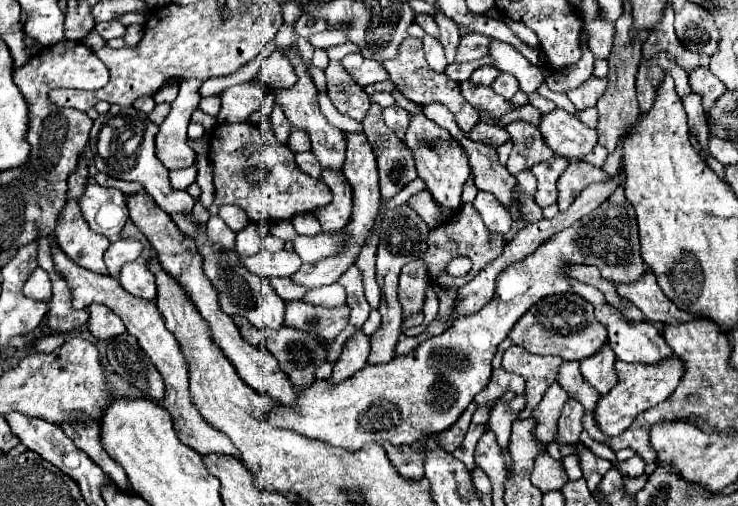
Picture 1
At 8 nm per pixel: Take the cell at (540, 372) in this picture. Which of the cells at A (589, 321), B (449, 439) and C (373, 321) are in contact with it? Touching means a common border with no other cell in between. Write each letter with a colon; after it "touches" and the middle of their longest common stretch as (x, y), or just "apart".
A: touches (538, 354)
B: apart
C: apart

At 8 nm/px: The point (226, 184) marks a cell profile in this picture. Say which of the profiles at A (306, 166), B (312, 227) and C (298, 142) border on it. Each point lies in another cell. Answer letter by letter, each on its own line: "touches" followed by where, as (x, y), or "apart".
A: touches (303, 171)
B: touches (301, 212)
C: touches (291, 149)

